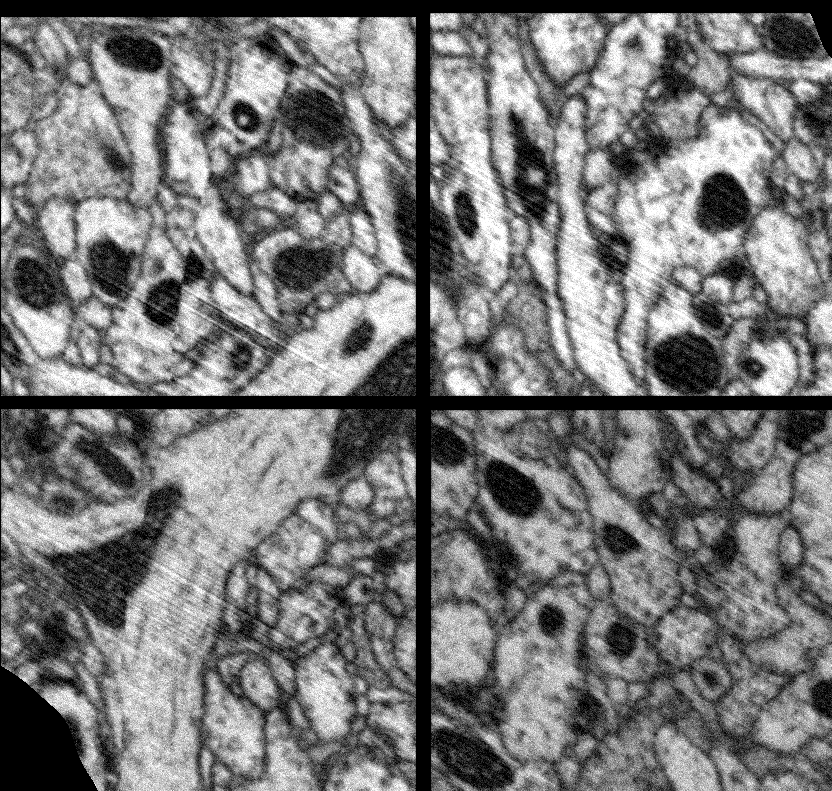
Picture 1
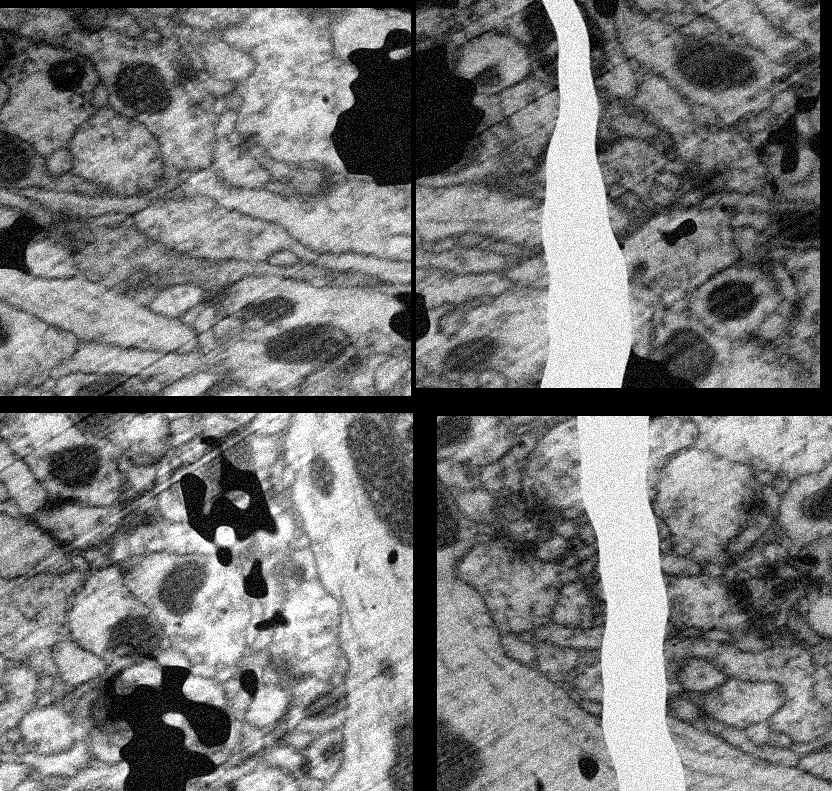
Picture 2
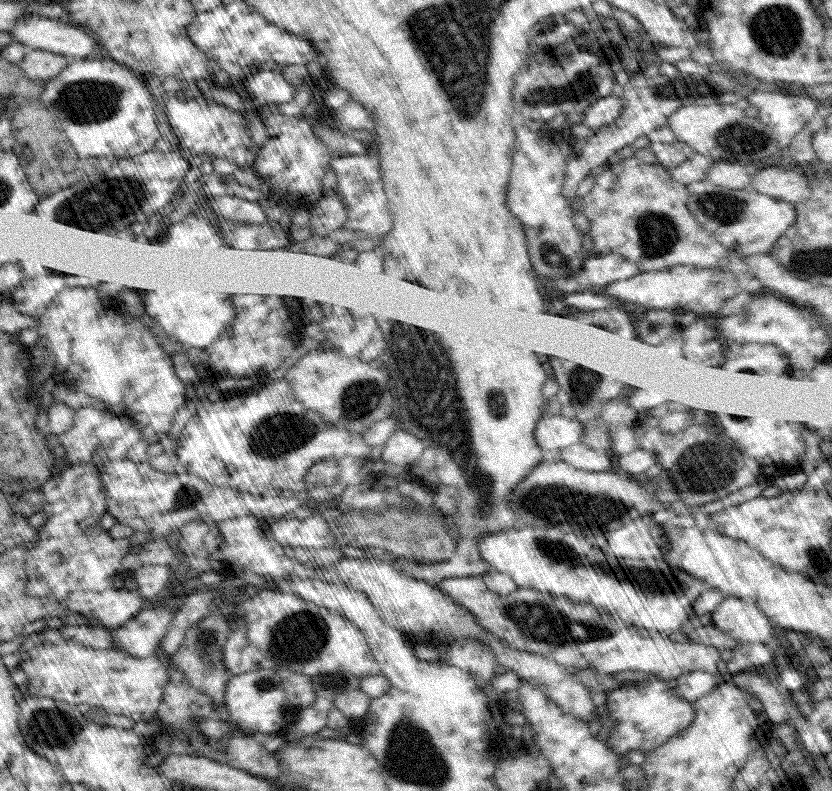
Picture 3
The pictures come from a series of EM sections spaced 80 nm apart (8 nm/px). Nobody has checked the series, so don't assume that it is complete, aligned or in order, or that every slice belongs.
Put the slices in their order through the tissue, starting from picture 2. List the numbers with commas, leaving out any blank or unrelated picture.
2, 1, 3

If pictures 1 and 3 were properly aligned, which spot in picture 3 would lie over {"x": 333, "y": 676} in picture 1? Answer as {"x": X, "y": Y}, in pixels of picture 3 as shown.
{"x": 226, "y": 151}

